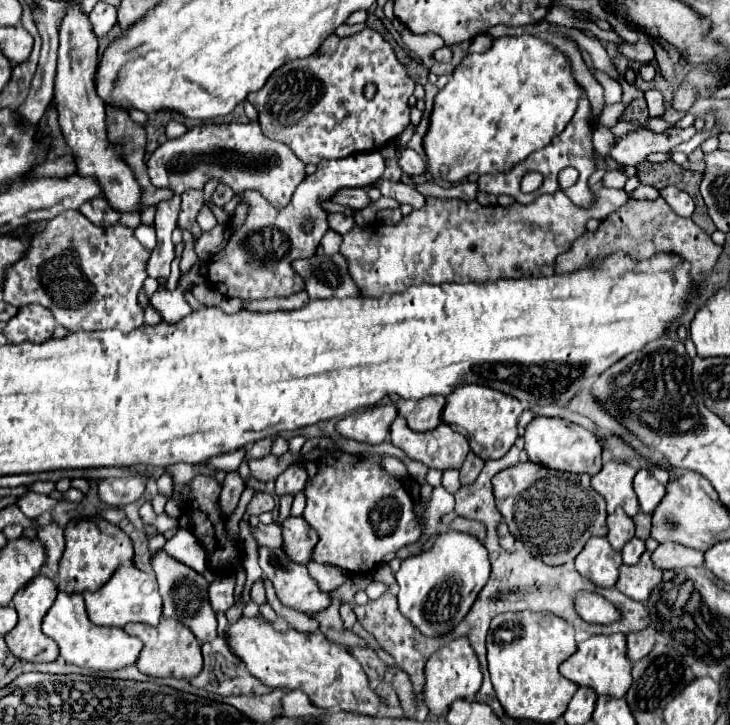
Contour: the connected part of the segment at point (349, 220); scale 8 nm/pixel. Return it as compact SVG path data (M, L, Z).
M329 214L329 228L339 234L345 234L351 228L355 228L355 220L353 216L347 216L347 214Z

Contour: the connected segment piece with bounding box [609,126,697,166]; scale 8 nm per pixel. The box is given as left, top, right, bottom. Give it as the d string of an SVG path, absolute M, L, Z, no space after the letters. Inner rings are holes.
M671 126L665 132L651 132L651 130L637 130L629 136L617 138L615 148L609 156L613 156L617 162L625 166L637 166L641 164L651 152L667 152L669 148L689 140L697 130L691 128L679 128Z

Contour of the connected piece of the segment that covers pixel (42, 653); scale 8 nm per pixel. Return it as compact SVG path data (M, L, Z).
M37 576L35 580L31 580L27 586L23 586L15 594L13 606L15 606L17 614L19 614L19 622L5 636L5 642L7 642L9 650L11 650L11 654L15 654L21 660L29 660L29 662L53 662L53 660L57 660L57 656L59 656L57 644L41 632L41 620L47 614L47 610L53 606L55 596L57 596L57 586L55 586L53 580L49 580L45 576Z

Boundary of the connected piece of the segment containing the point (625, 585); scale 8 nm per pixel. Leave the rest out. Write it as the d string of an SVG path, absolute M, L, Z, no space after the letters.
M645 552L635 566L621 566L617 590L627 594L629 598L643 602L649 598L651 590L659 584L661 570L651 564L651 552Z

